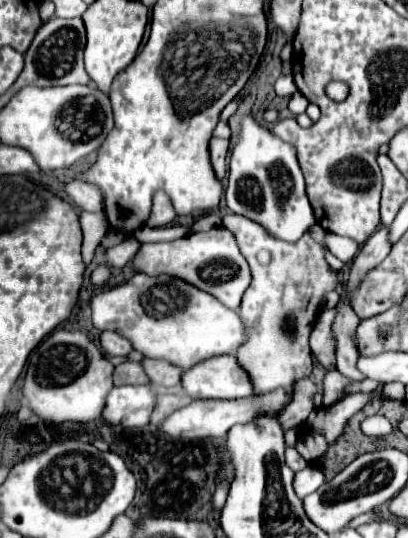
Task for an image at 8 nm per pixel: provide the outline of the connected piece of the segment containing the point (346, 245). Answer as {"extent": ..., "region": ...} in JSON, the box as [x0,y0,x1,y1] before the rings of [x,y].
{"extent":[325,235,357,263],"region":[[[333,235],[331,239],[325,239],[325,245],[327,245],[327,249],[333,253],[333,255],[337,255],[341,261],[345,261],[345,263],[349,263],[353,257],[355,257],[355,253],[357,253],[357,245],[349,239],[349,237],[339,237],[339,235]]]}

